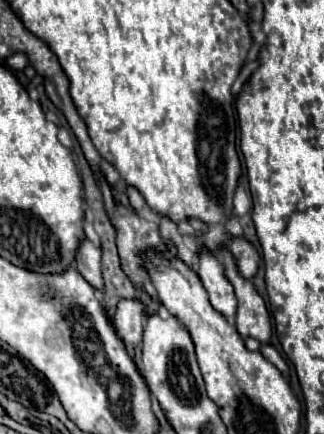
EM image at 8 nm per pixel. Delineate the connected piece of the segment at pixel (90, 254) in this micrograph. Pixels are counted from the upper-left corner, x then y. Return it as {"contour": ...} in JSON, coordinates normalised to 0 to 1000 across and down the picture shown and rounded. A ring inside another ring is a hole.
{"contour":[[[272,551],[253,555],[235,592],[235,620],[241,629],[302,671],[315,671],[315,615],[309,615],[309,574],[290,569]]]}

